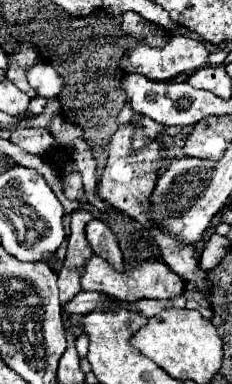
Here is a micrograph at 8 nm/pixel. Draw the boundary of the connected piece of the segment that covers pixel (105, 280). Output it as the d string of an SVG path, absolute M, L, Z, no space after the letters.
M92 256L84 266L82 288L108 294L110 298L116 298L120 302L138 302L142 298L174 298L174 296L180 296L184 292L184 282L180 280L180 276L176 272L172 272L160 260L150 260L150 262L140 264L140 266L130 268L130 270L118 272L100 256Z

